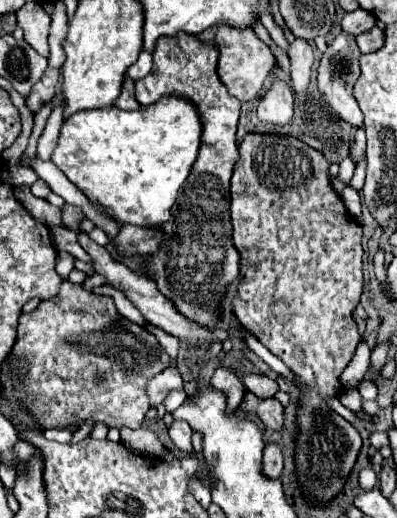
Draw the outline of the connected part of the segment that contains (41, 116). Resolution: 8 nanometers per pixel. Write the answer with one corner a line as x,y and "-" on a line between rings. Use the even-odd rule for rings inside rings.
47,103
41,111
37,111
35,113
35,127
33,127
33,133
35,135
41,135
41,131
43,131
43,127
45,127
45,121
47,121
47,117
51,115
51,103

